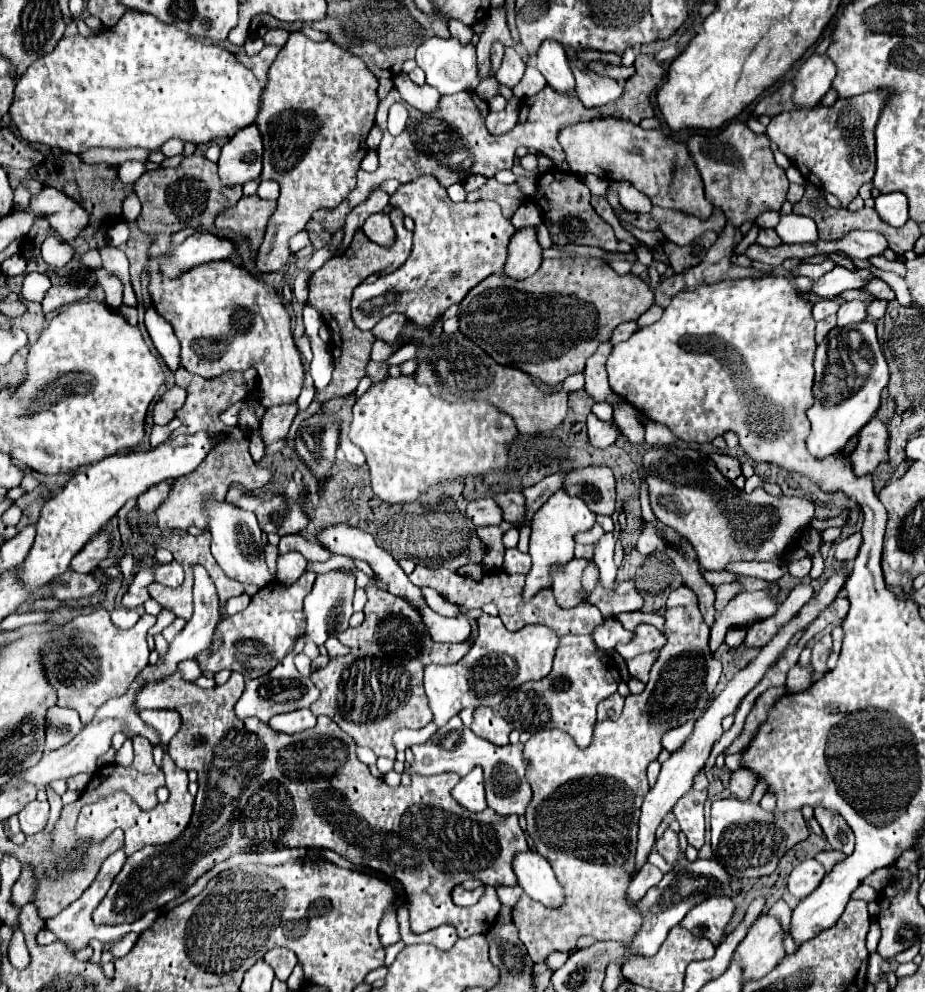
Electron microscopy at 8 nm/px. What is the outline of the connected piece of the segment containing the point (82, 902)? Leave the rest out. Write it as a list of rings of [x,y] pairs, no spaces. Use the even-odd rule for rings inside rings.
[[[123,848],[117,850],[115,854],[111,854],[111,856],[103,862],[103,866],[101,866],[95,882],[89,886],[87,892],[83,892],[83,898],[75,900],[75,902],[69,904],[63,912],[59,912],[57,916],[53,916],[53,918],[49,918],[49,920],[45,922],[45,926],[59,938],[59,942],[63,942],[63,944],[67,946],[67,950],[71,950],[71,952],[81,950],[81,948],[85,948],[87,942],[93,940],[93,938],[97,938],[97,940],[101,940],[101,942],[113,942],[113,940],[119,940],[121,936],[125,936],[125,934],[129,934],[129,932],[141,934],[141,932],[145,932],[145,930],[155,922],[155,918],[159,916],[160,912],[158,910],[151,910],[147,912],[143,918],[135,920],[133,924],[121,924],[121,926],[95,926],[95,924],[93,924],[91,912],[97,908],[97,904],[103,900],[103,896],[105,896],[107,890],[111,888],[111,882],[115,880],[115,876],[117,876],[119,870],[123,868],[125,858],[127,858],[127,856],[125,856],[125,850],[123,850]]]

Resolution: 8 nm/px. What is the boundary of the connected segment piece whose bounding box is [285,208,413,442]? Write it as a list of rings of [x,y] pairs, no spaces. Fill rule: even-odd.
[[[393,208],[391,210],[391,222],[395,226],[395,232],[397,232],[397,240],[391,248],[383,248],[383,246],[377,246],[375,242],[371,242],[363,232],[361,228],[355,232],[353,236],[353,258],[351,258],[351,250],[347,250],[345,254],[329,260],[327,264],[323,264],[317,272],[313,272],[311,280],[309,280],[309,296],[307,296],[307,306],[313,306],[323,322],[331,328],[331,342],[329,342],[329,350],[331,350],[331,356],[333,356],[333,362],[335,362],[335,372],[333,372],[333,380],[329,382],[327,388],[319,390],[313,398],[313,402],[309,404],[307,410],[299,412],[291,424],[291,430],[287,434],[287,442],[295,440],[295,430],[299,426],[301,420],[317,414],[325,402],[329,402],[331,398],[337,398],[337,396],[349,396],[351,392],[355,392],[359,380],[365,376],[365,368],[371,360],[371,346],[373,342],[377,340],[373,336],[373,332],[363,332],[355,326],[353,318],[351,318],[351,310],[349,310],[349,302],[351,302],[351,294],[355,290],[355,286],[359,286],[367,276],[375,274],[375,276],[385,276],[385,274],[391,274],[393,270],[397,270],[411,254],[411,248],[413,248],[413,234],[403,226],[403,212],[399,208]]]

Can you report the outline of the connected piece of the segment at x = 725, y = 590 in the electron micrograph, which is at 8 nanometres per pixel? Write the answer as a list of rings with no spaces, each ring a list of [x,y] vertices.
[[[737,582],[717,586],[717,590],[715,590],[715,594],[717,594],[717,600],[715,600],[715,610],[717,610],[717,614],[727,606],[727,602],[729,602],[731,598],[735,598],[735,596],[741,594],[741,592],[743,592],[743,586],[737,584]]]

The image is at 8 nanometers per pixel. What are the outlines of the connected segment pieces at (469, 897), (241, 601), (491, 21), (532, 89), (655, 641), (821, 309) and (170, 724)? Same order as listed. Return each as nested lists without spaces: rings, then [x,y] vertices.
[[[461,884],[453,888],[453,902],[457,906],[473,906],[475,902],[479,902],[479,898],[483,896],[483,886],[475,888],[475,890],[465,890]]]
[[[243,593],[243,596],[237,596],[237,598],[231,598],[229,602],[227,602],[227,616],[231,616],[231,614],[235,614],[235,612],[241,612],[247,604],[249,604],[249,596],[246,593]]]
[[[505,6],[491,8],[485,18],[485,32],[479,38],[477,44],[477,60],[479,66],[485,66],[489,62],[489,48],[494,42],[501,42],[506,47],[519,47],[511,37],[511,32],[507,28],[507,16],[505,16]]]
[[[529,64],[527,70],[525,70],[523,80],[513,88],[513,94],[515,94],[517,98],[529,98],[529,96],[535,96],[545,84],[547,84],[547,82],[545,82],[545,78],[539,74],[539,70]]]
[[[639,624],[635,630],[633,630],[633,638],[628,644],[618,644],[615,650],[625,658],[633,658],[637,654],[643,654],[643,652],[651,652],[651,650],[657,650],[661,648],[665,642],[663,638],[663,632],[657,630],[655,626],[651,624]]]
[[[819,300],[815,306],[813,306],[813,318],[815,320],[823,320],[831,314],[837,314],[839,310],[839,302],[835,300]]]
[[[141,710],[141,718],[145,724],[153,726],[161,734],[163,744],[167,744],[181,726],[179,712],[173,710]]]

